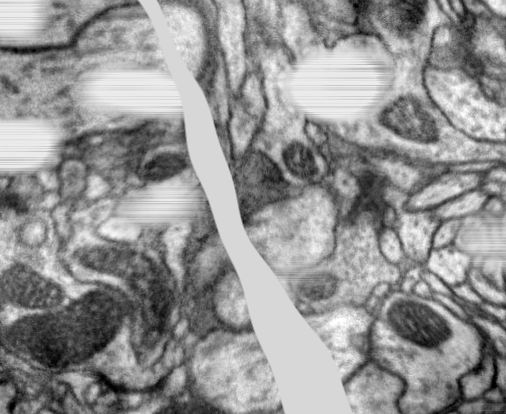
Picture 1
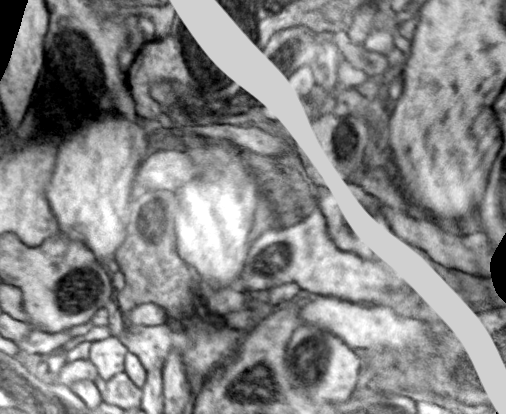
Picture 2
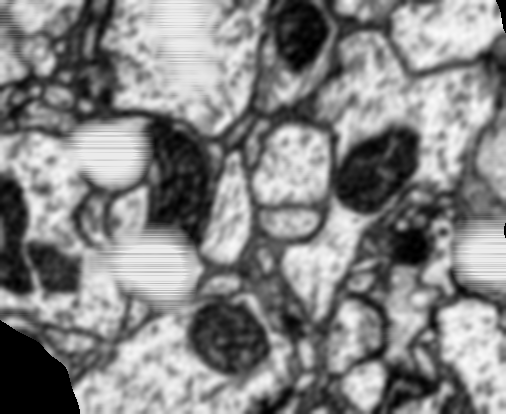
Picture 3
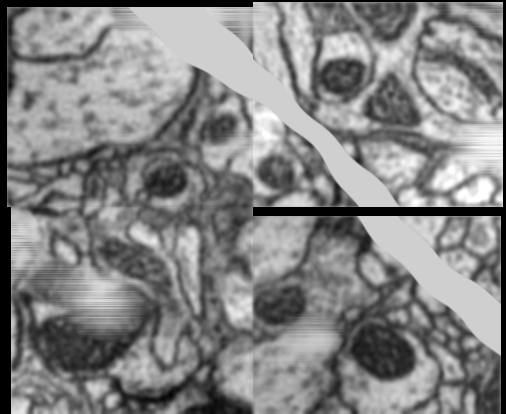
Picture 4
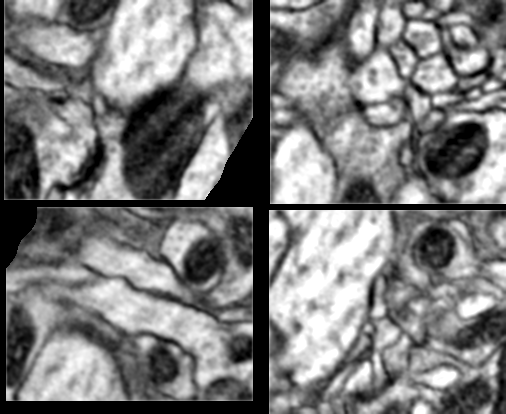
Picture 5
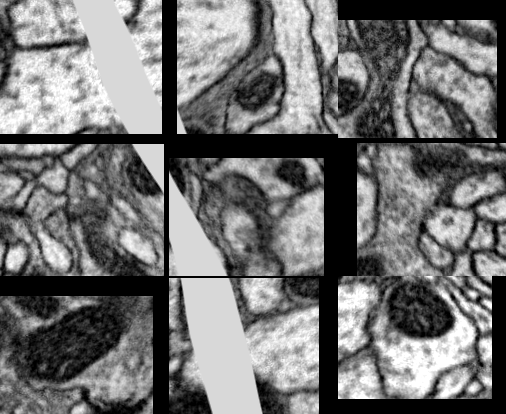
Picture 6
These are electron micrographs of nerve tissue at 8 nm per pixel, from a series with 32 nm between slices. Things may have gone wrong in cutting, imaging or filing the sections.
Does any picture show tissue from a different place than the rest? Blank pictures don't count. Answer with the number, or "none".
3

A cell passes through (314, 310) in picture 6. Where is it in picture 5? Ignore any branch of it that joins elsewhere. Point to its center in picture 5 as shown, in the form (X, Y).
(152, 35)

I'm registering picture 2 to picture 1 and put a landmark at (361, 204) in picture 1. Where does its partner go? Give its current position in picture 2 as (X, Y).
(199, 305)

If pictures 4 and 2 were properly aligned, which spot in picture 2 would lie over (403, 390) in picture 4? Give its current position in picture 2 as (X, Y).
(39, 296)

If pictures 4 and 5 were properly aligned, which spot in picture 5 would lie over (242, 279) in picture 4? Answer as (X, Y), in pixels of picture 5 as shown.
(47, 34)

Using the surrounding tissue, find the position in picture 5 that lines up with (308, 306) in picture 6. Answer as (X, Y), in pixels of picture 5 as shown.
(111, 18)

